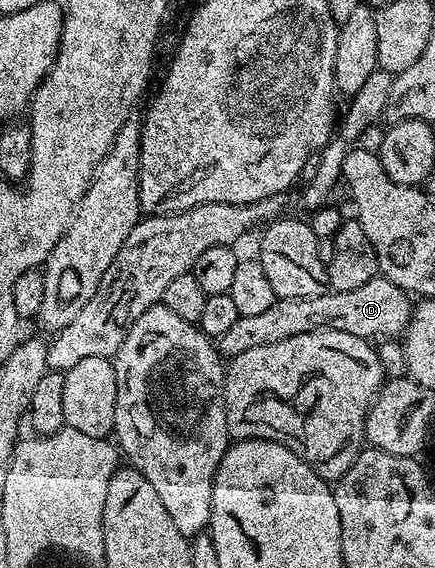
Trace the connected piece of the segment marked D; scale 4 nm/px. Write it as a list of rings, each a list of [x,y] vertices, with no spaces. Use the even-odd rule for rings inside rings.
[[[379,275],[368,279],[368,283],[355,287],[353,291],[327,291],[304,299],[279,297],[272,303],[272,307],[257,315],[238,316],[234,326],[217,338],[216,348],[223,358],[229,359],[244,351],[252,351],[252,347],[280,343],[284,339],[292,339],[292,335],[304,335],[317,329],[348,331],[348,335],[367,339],[398,339],[406,332],[411,312],[412,301],[406,290]]]

